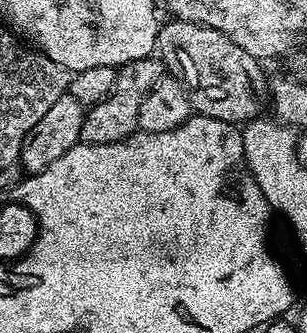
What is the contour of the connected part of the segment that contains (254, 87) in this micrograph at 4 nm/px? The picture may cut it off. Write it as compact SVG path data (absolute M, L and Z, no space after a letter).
M170 19L159 28L157 48L160 50L160 60L165 72L181 81L186 93L190 97L190 108L195 114L203 117L215 117L221 121L226 121L230 125L238 125L255 120L258 113L268 101L268 77L262 74L263 62L257 57L248 55L244 47L236 47L228 35L216 31L212 27L197 25L191 21L179 21Z

